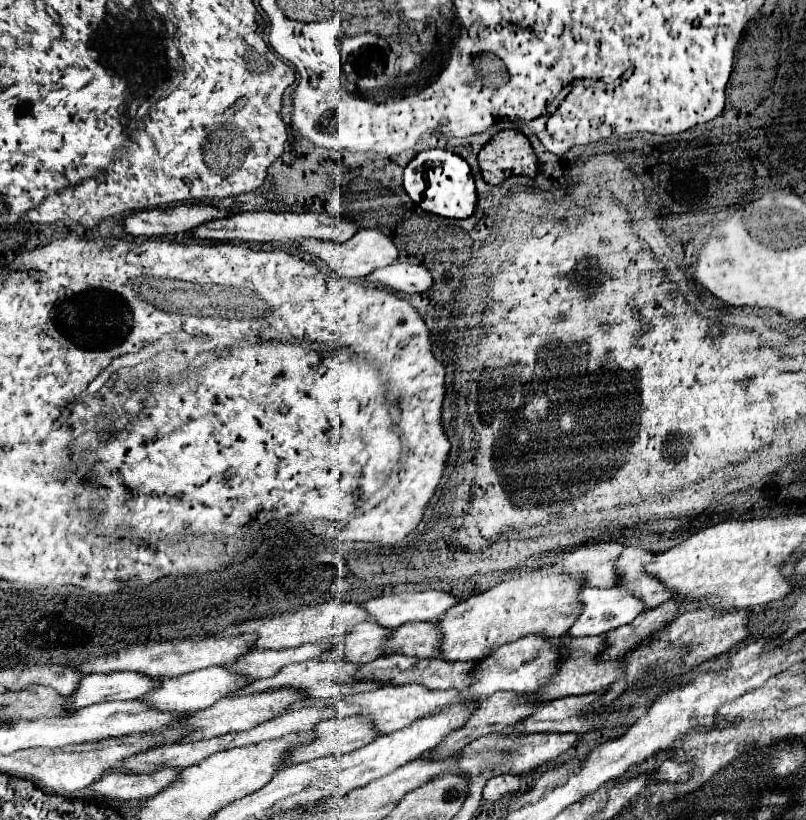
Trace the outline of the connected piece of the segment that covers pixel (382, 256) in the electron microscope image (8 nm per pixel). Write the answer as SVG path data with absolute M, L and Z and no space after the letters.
M359 230L349 242L345 244L335 244L335 242L317 242L317 238L305 238L299 244L299 252L309 254L313 258L323 260L337 276L343 276L347 280L359 280L371 274L377 268L389 266L397 260L397 248L393 246L391 238L385 236L379 230Z

